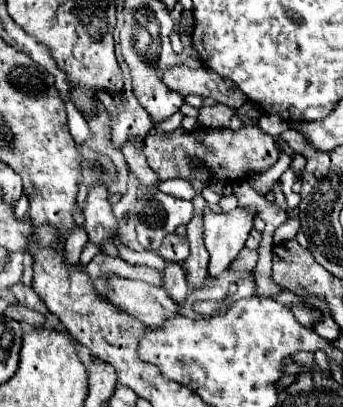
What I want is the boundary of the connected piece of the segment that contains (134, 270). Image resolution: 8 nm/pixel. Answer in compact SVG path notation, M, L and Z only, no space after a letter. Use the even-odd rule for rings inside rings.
M98 254L94 256L94 260L86 266L88 274L92 280L106 276L106 274L116 274L122 278L130 278L130 280L142 280L154 286L162 286L162 274L154 268L148 266L138 266L138 264L128 264L122 258L110 258L108 254Z

